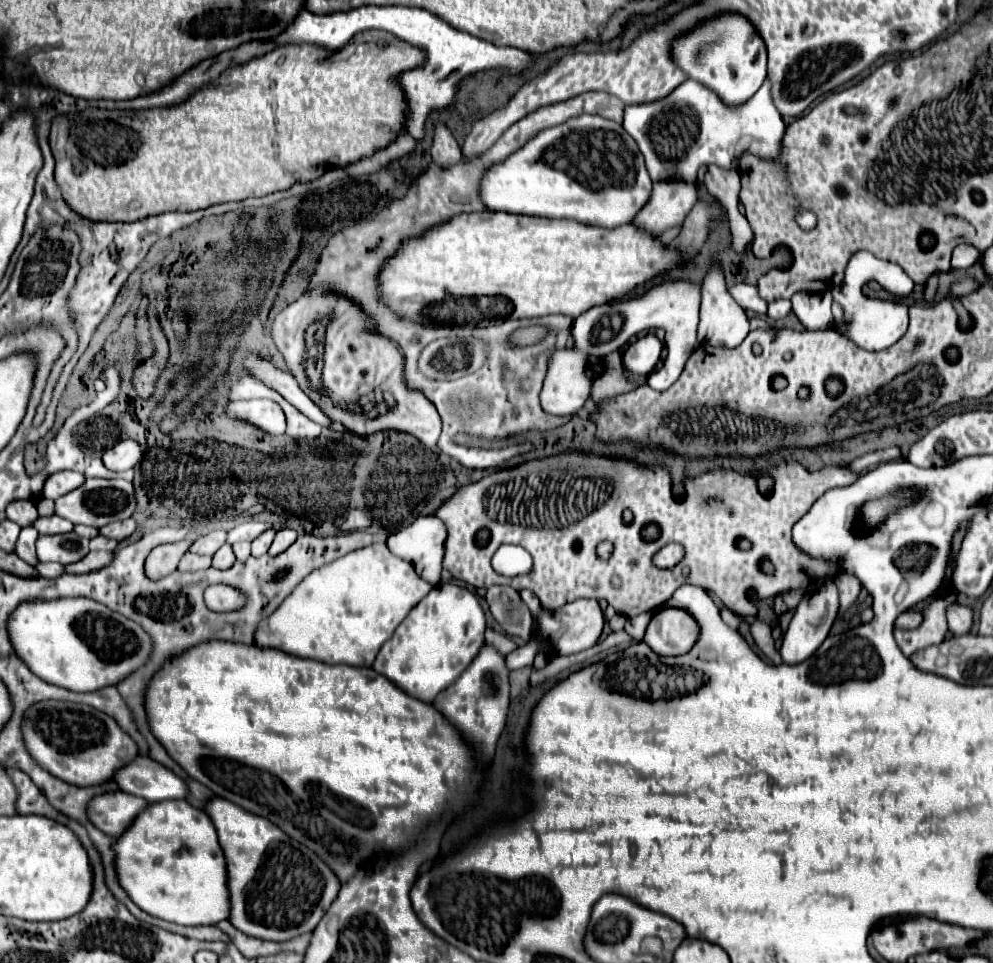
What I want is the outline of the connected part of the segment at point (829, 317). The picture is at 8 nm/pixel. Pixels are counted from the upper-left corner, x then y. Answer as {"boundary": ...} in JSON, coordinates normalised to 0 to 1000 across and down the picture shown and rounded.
{"boundary":[[[805,302],[797,308],[799,325],[807,333],[813,344],[827,344],[835,342],[839,335],[839,308],[837,302],[819,304],[819,302]]]}

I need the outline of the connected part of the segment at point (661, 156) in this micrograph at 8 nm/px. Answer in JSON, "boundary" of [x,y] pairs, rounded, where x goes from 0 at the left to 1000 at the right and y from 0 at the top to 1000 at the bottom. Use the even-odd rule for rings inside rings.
{"boundary":[[[774,80],[748,109],[732,109],[710,88],[692,82],[664,105],[631,109],[627,132],[644,151],[658,188],[692,190],[702,188],[702,178],[708,169],[719,169],[727,175],[741,174],[750,157],[766,161],[766,165],[782,163],[791,136],[789,121],[776,103]]]}

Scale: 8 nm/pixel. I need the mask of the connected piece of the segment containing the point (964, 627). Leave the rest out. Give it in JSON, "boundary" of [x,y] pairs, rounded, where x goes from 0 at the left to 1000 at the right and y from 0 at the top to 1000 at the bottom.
{"boundary":[[[960,628],[954,632],[954,643],[956,643],[956,655],[960,657],[960,661],[976,659],[980,651],[980,630]]]}

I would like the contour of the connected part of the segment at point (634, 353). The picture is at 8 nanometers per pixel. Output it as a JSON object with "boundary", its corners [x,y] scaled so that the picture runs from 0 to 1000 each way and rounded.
{"boundary":[[[652,346],[650,350],[644,350],[627,367],[629,385],[635,389],[654,389],[664,375],[666,362],[668,356],[660,348]]]}

